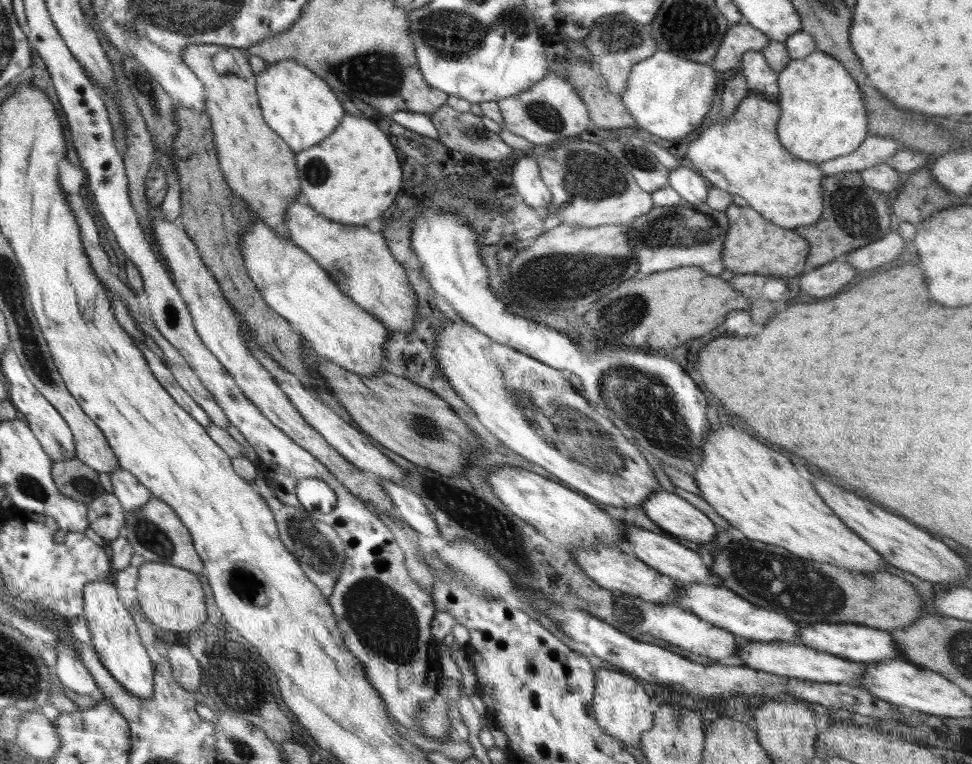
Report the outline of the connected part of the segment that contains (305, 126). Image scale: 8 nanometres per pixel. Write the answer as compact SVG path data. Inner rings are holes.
M292 60L267 66L255 76L255 88L264 122L295 153L322 142L344 118L342 104L326 82Z

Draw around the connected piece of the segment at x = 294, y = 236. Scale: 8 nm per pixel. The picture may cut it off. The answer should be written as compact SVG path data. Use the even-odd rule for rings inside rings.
M304 198L294 199L285 214L285 223L291 241L304 249L336 283L336 286L370 315L379 319L388 330L411 332L415 323L417 296L401 262L391 253L385 238L378 230L370 230L365 225L348 225L332 221L314 211Z

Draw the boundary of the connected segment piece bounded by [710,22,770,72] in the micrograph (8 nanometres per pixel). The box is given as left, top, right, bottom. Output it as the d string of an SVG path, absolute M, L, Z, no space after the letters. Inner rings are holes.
M748 22L736 23L726 31L710 64L718 72L733 70L742 62L745 52L761 51L769 40L770 38Z

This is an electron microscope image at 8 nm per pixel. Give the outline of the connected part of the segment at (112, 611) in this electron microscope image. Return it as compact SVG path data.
M107 582L86 584L84 590L84 612L91 634L92 647L101 658L101 662L113 674L117 682L132 694L140 698L150 698L152 694L152 662L146 654L146 648L140 642L136 624L130 612L122 606L116 588Z

